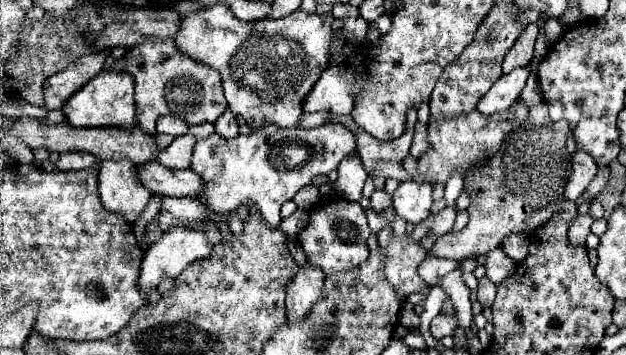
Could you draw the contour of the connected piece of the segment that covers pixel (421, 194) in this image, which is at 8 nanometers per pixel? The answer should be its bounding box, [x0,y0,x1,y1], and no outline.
[393,180,433,224]

